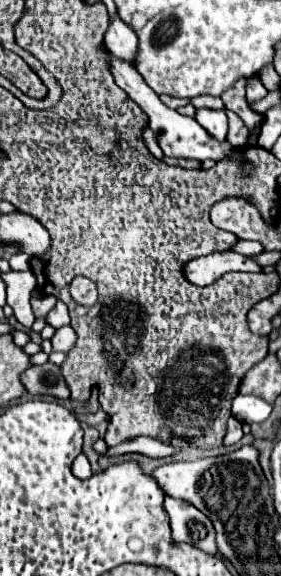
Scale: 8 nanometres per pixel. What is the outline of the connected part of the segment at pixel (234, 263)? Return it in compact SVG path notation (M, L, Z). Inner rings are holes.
M215 252L187 262L185 278L187 282L203 288L219 280L227 272L261 272L261 270L263 268L253 258L241 256L237 252Z

